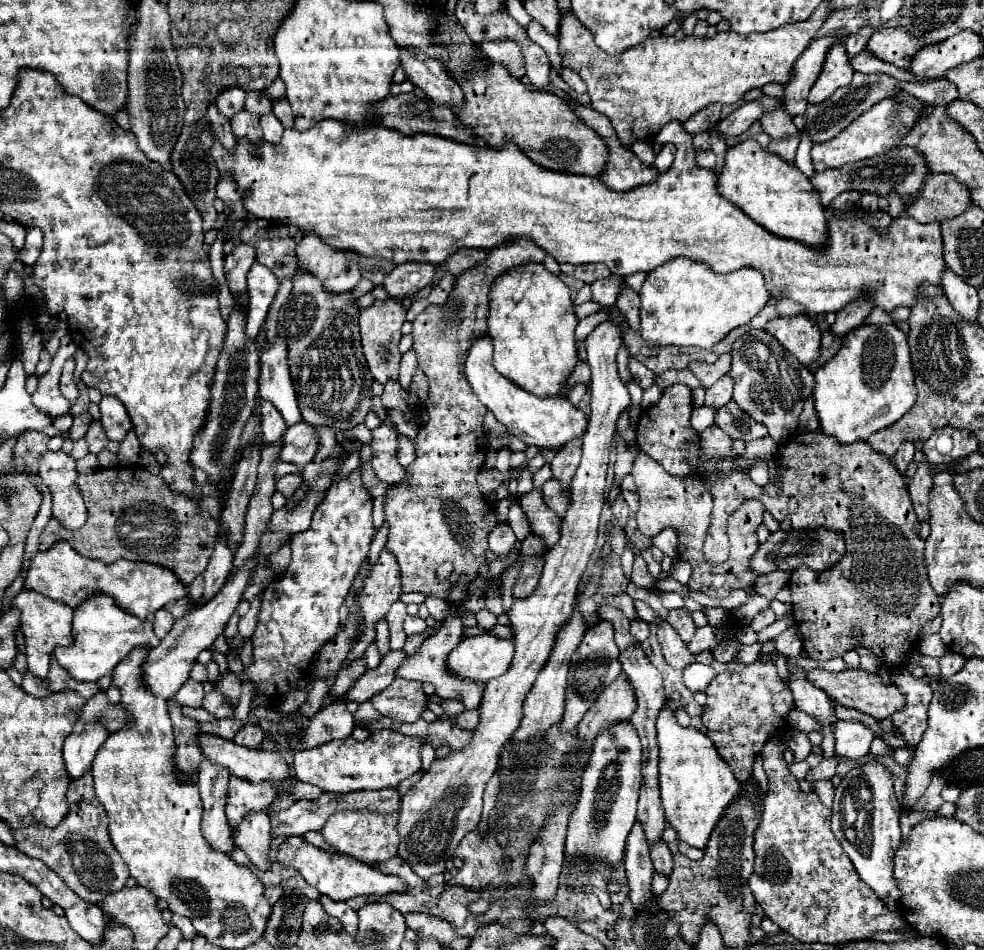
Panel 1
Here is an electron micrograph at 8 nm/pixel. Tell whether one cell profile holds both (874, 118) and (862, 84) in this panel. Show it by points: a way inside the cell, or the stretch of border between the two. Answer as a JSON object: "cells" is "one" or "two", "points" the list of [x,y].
{"cells":"two","points":[[814,143],[822,143],[836,137],[840,130],[856,121],[859,115],[871,109],[879,101],[890,97]]}

